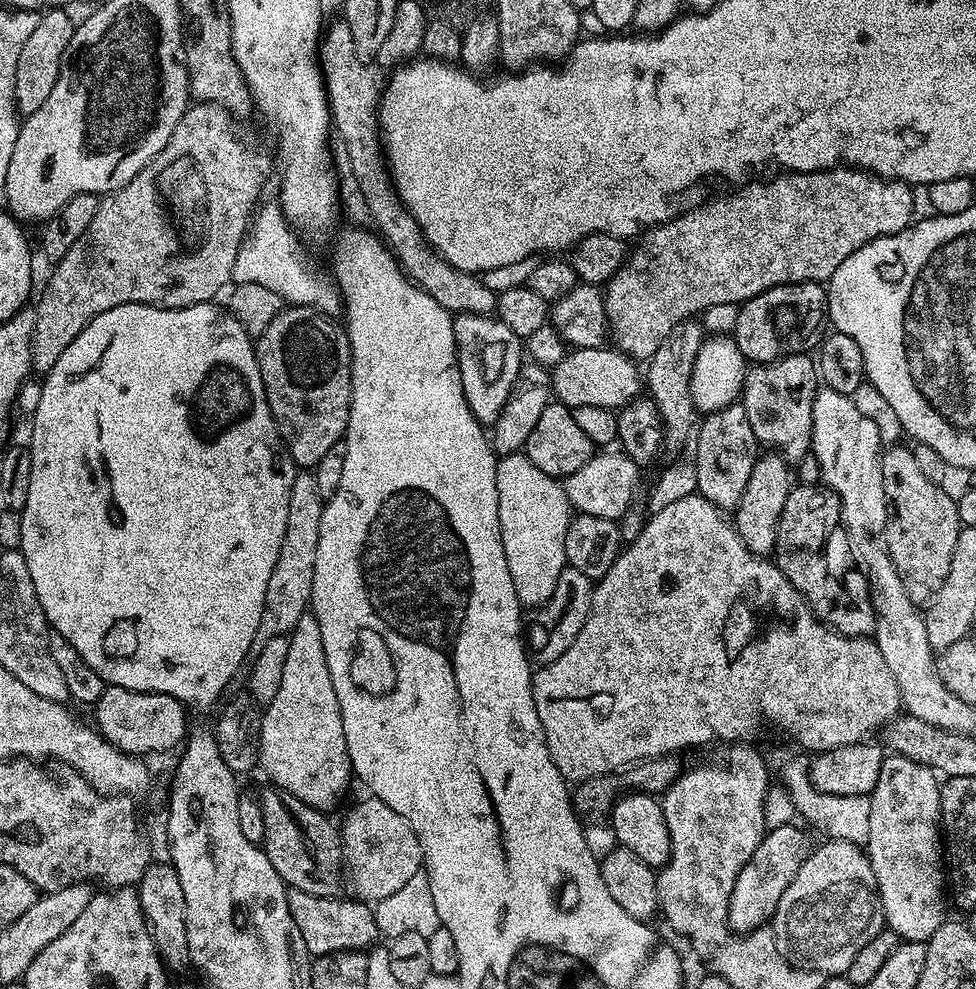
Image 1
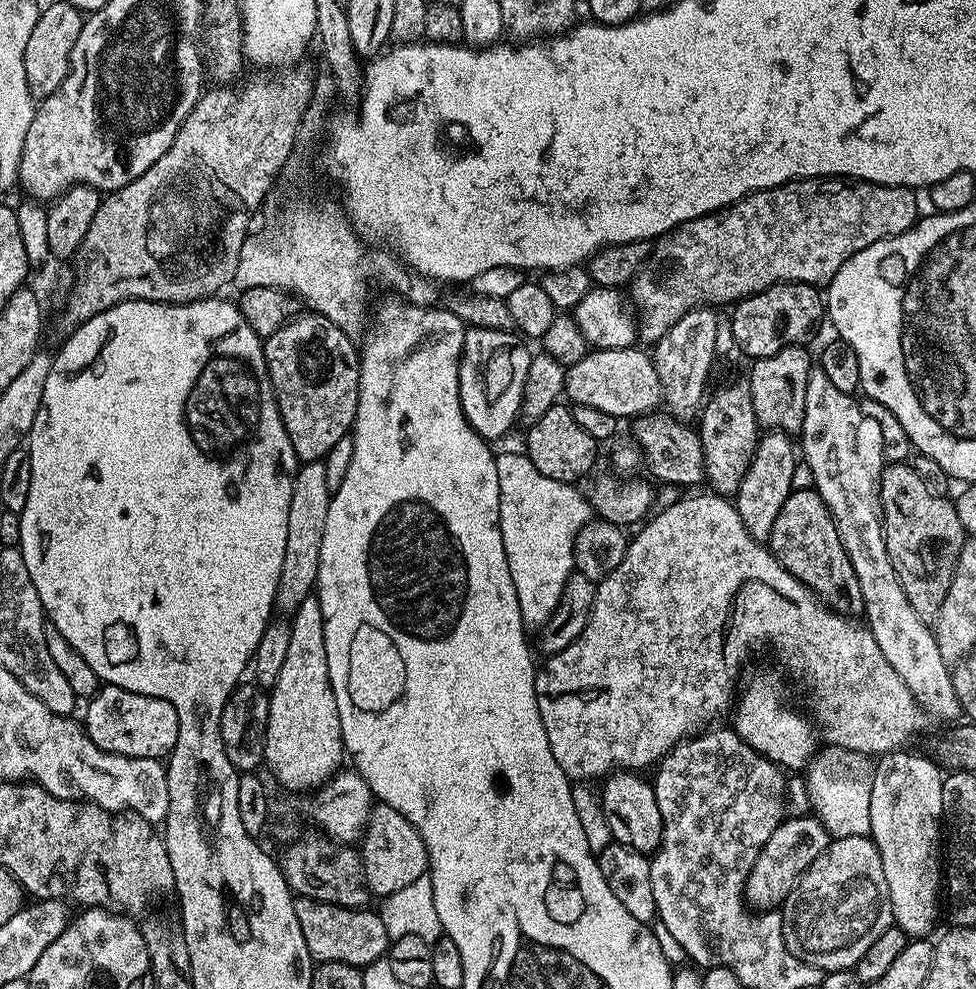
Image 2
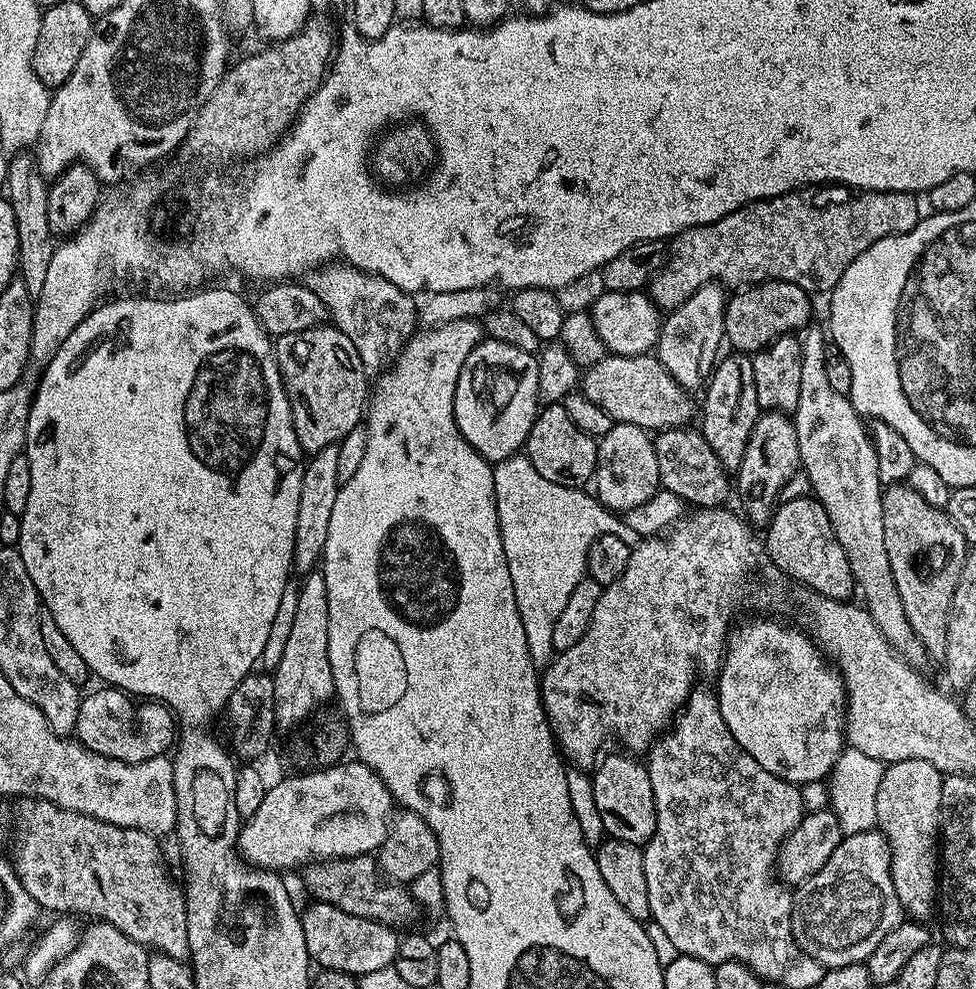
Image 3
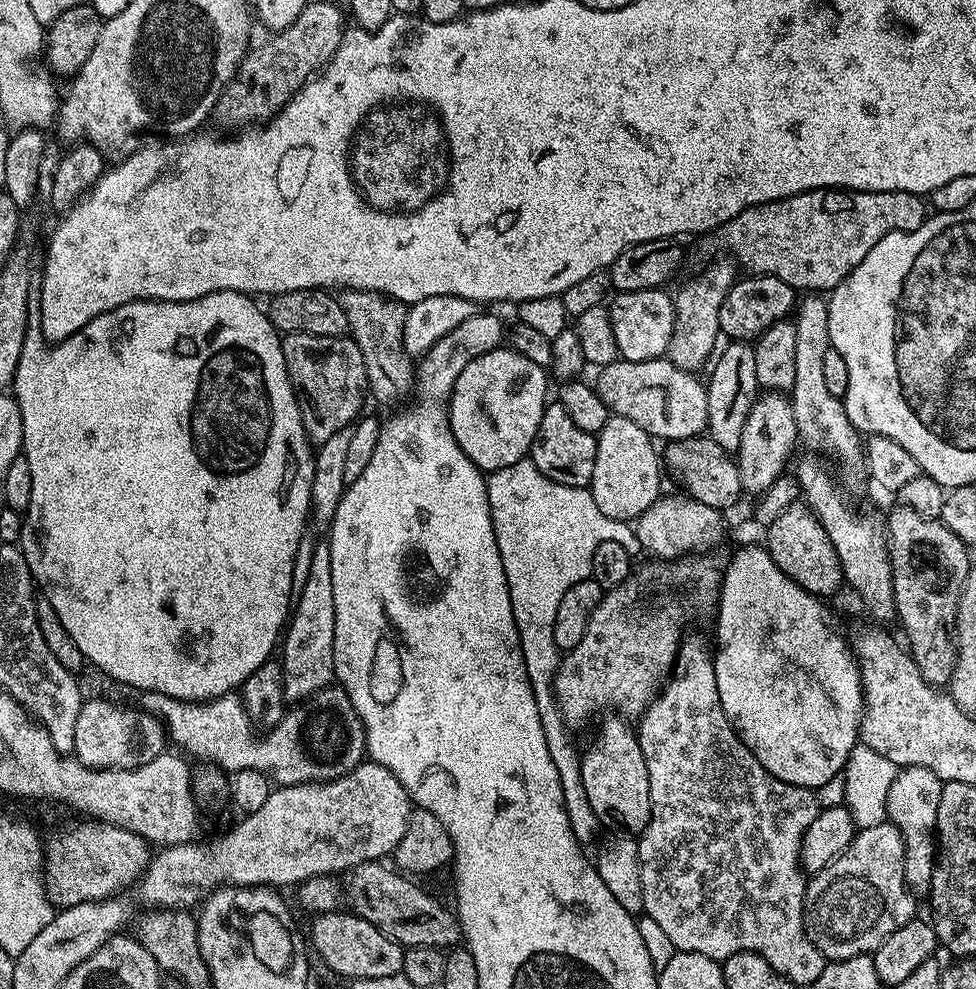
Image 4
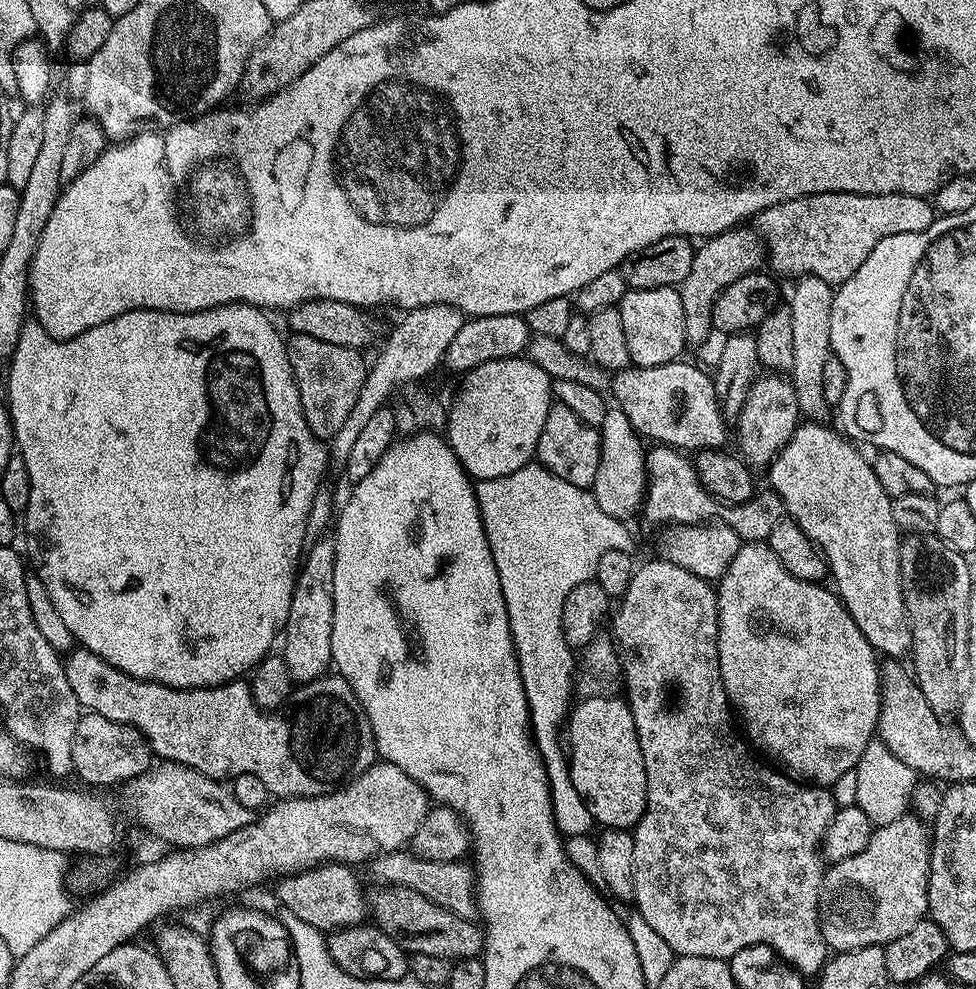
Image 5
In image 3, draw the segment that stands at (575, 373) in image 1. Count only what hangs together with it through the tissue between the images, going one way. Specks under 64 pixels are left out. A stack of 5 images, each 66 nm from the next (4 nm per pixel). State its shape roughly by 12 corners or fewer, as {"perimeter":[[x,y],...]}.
{"perimeter":[[605,355],[582,391],[615,423],[683,428],[683,388],[655,355]]}

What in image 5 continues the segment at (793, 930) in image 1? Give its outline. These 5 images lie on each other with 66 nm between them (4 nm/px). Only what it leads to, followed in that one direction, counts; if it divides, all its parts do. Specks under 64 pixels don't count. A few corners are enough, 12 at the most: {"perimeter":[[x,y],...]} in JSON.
{"perimeter":[[879,825],[824,873],[833,953],[886,945],[928,916],[930,832]]}

